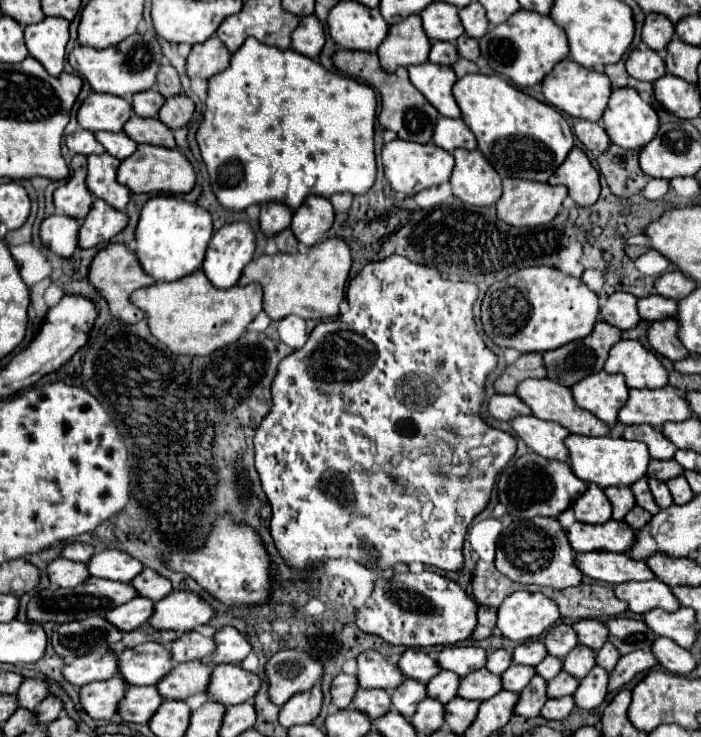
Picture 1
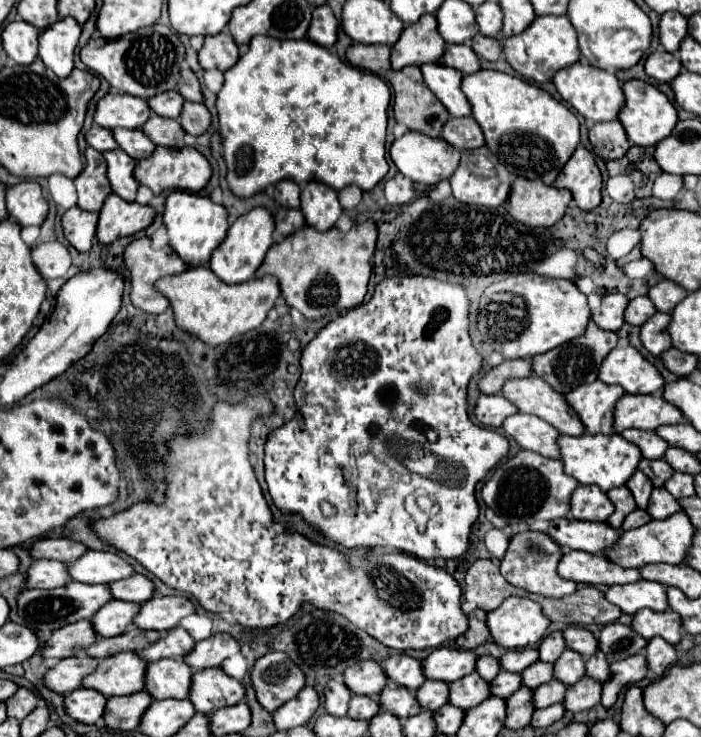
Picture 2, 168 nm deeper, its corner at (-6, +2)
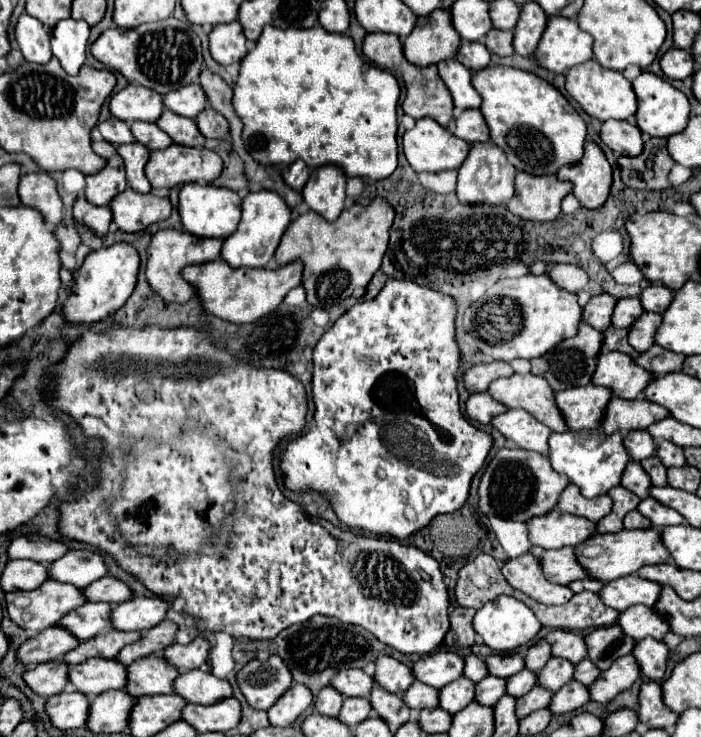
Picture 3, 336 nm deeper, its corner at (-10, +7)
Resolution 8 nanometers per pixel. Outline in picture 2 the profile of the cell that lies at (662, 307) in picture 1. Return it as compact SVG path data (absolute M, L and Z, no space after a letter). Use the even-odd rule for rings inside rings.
M644 295L644 297L636 297L628 303L628 309L626 309L626 323L632 323L632 325L644 325L644 321L648 321L648 317L652 317L652 313L656 313L656 307L652 305L650 297Z

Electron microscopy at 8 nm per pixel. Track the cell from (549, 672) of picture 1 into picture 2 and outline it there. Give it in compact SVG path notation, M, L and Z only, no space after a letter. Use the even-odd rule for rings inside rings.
M538 661L538 663L530 665L528 669L524 669L522 677L524 677L524 685L536 689L538 685L548 683L552 679L552 665L548 665L544 661Z

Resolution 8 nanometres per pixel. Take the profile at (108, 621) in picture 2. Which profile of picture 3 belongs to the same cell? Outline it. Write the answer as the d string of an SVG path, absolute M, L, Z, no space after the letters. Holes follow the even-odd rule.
M86 602L76 612L68 612L60 624L64 630L68 630L72 636L76 636L80 642L96 636L96 632L110 628L110 604L104 602Z

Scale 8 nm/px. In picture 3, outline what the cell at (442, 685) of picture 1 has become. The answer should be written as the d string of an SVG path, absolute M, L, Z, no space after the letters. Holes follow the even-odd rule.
M418 680L408 688L408 692L404 692L404 704L408 704L408 708L436 708L438 706L438 690L430 688L428 684L420 684Z

